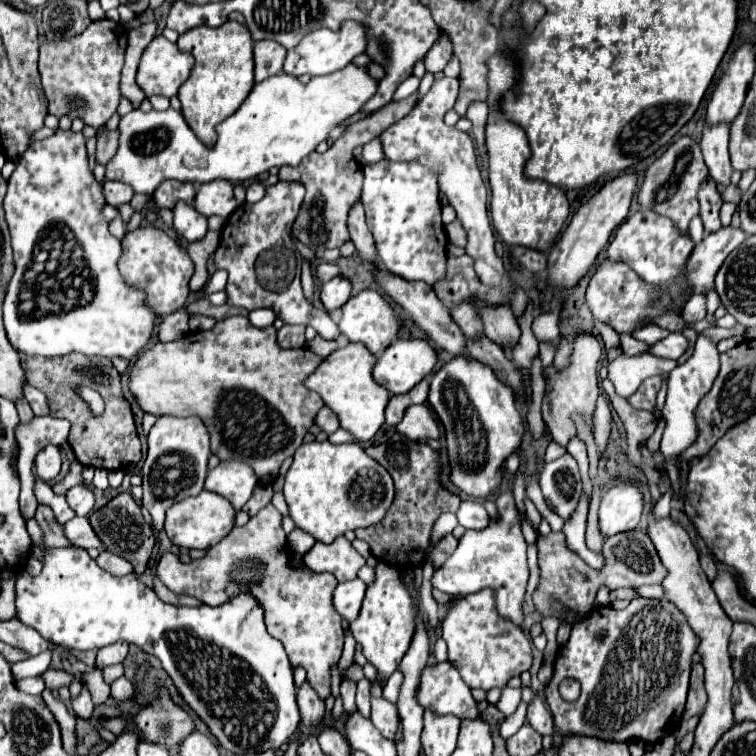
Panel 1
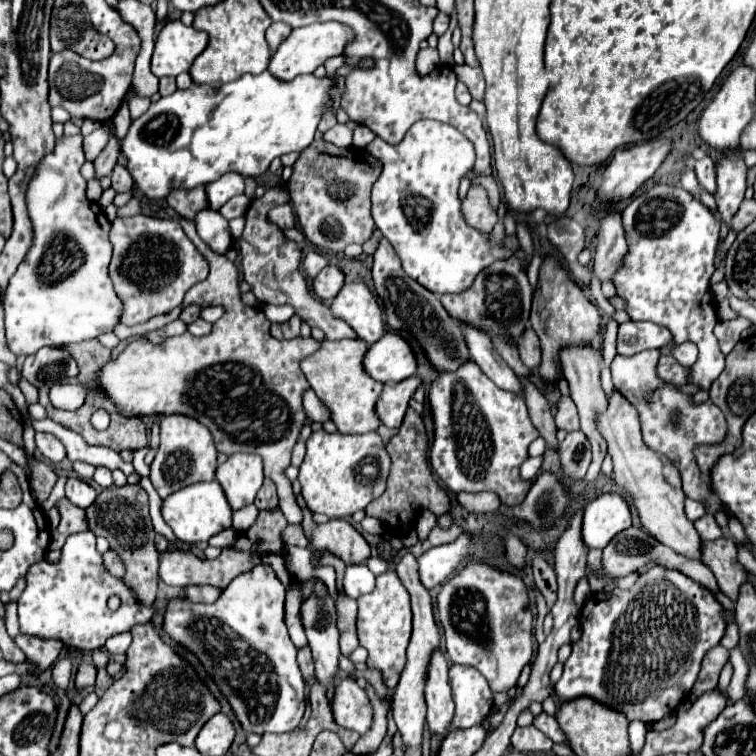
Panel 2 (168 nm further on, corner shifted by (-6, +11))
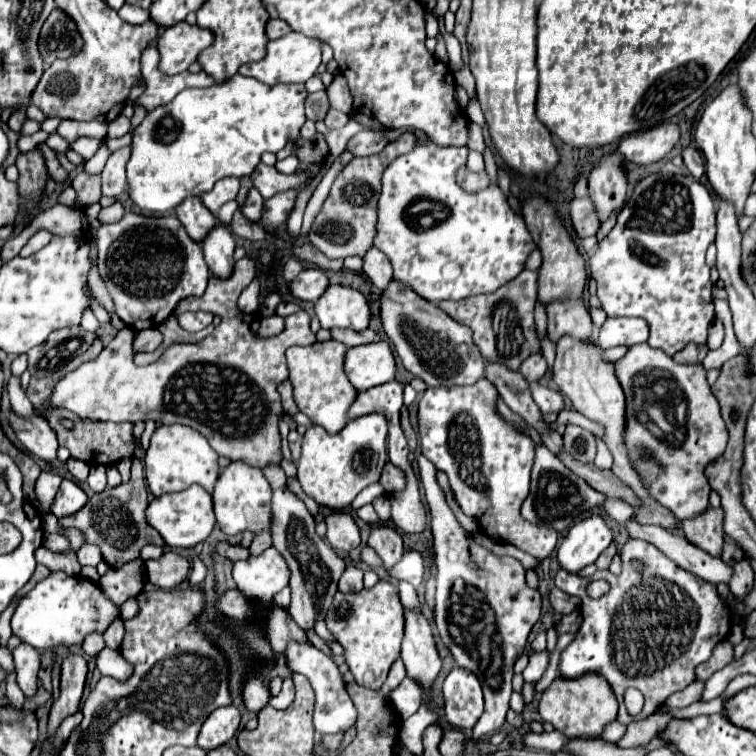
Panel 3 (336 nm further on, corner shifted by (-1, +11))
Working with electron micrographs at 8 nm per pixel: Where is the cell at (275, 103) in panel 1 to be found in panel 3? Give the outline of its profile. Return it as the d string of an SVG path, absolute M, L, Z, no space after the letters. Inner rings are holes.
M235 75L233 81L213 85L209 89L185 89L171 103L147 113L145 121L133 129L133 151L127 163L127 191L131 201L147 211L165 213L175 209L187 197L211 191L223 177L251 175L265 151L277 153L287 139L297 139L305 123L303 101L305 85L265 85L255 77Z

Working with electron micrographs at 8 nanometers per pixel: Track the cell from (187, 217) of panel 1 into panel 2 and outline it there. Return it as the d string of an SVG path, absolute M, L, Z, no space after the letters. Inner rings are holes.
M206 207L202 211L198 211L198 215L194 217L196 223L196 231L200 235L200 239L210 245L212 251L216 253L226 253L228 247L232 245L232 235L230 235L230 227L228 221L214 209Z

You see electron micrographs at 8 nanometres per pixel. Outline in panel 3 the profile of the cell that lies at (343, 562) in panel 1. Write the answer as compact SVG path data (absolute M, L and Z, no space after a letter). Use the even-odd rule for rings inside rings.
M335 511L335 513L327 515L325 521L327 521L327 541L331 543L333 549L351 551L351 549L359 547L359 543L361 543L359 527L349 513Z

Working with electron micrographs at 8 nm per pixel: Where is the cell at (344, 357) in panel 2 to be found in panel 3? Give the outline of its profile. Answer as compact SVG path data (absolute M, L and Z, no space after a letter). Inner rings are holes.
M339 341L313 343L307 347L287 349L289 381L293 385L293 399L301 413L305 413L313 425L321 425L329 433L339 433L347 425L347 409L357 397L357 389L349 383L343 371L347 347Z

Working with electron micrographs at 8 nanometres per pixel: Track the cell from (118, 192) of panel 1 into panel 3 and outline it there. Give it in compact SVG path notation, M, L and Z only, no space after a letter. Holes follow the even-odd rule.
M131 147L117 149L109 155L107 165L101 173L103 195L117 197L121 191L125 191L125 187L127 187L127 183L125 183L125 165L127 165L129 157L131 157Z

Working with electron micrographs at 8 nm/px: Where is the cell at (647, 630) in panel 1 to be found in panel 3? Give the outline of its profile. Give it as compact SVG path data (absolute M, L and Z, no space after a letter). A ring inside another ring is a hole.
M629 539L621 549L621 559L621 575L613 575L611 571L597 571L591 577L573 577L567 571L555 575L555 587L563 587L563 591L567 587L569 595L581 599L583 617L575 639L561 653L559 675L573 679L587 671L601 673L619 701L617 721L629 725L653 715L657 705L663 705L669 695L695 681L695 667L711 657L719 641L727 639L731 613L715 585L681 569L647 541ZM633 559L645 561L641 573L631 567ZM595 579L607 579L611 583L611 591L601 599L591 599L585 593L587 583ZM627 687L637 687L645 697L643 711L637 717L631 717L623 705Z

